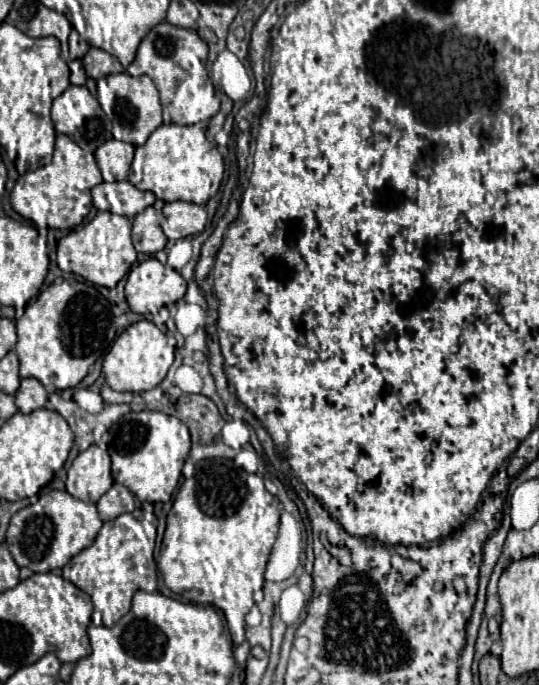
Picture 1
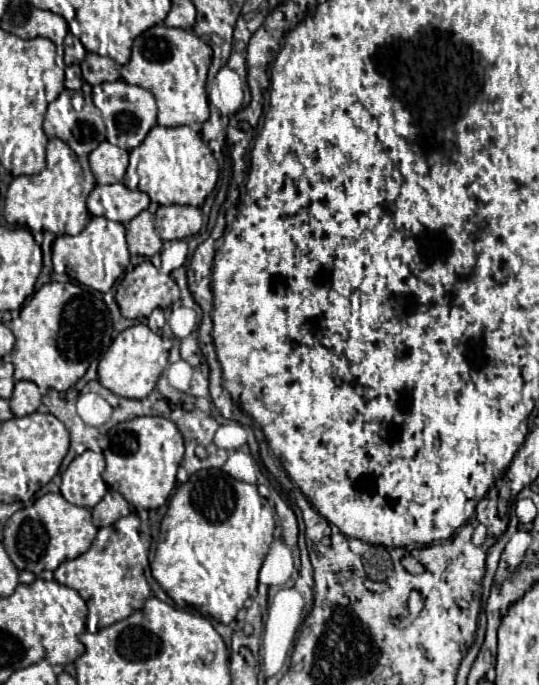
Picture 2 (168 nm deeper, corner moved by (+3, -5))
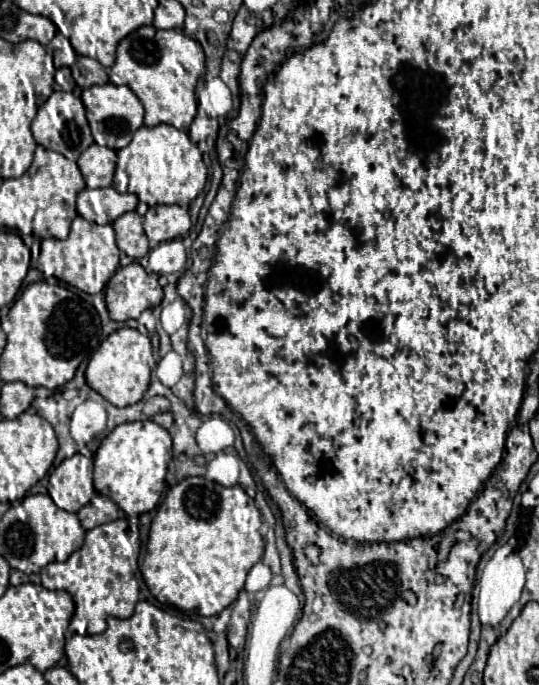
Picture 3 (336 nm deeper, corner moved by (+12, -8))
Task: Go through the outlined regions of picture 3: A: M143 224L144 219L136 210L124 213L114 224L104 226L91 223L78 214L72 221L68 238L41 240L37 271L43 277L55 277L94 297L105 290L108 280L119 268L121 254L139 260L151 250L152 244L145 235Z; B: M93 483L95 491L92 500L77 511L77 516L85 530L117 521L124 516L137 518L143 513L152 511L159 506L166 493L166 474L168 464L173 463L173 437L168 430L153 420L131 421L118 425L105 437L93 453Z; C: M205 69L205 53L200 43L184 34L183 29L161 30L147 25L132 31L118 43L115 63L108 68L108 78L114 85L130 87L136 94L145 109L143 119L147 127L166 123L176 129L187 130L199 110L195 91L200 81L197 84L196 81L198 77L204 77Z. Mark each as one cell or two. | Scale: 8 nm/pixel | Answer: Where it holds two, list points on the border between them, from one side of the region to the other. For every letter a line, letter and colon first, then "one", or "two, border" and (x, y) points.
A: two, border (112, 224), (115, 244), (121, 253)
B: two, border (97, 494), (109, 497), (122, 510), (124, 515)
C: one

